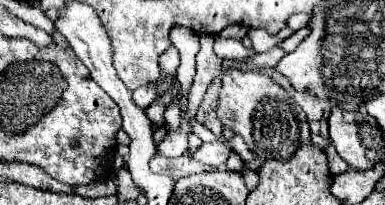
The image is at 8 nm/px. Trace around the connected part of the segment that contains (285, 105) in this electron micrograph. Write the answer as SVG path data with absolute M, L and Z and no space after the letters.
M235 68L225 72L217 116L225 128L233 130L247 142L249 150L259 160L291 158L297 152L297 146L311 142L309 124L303 110L281 86L261 72L241 72Z

